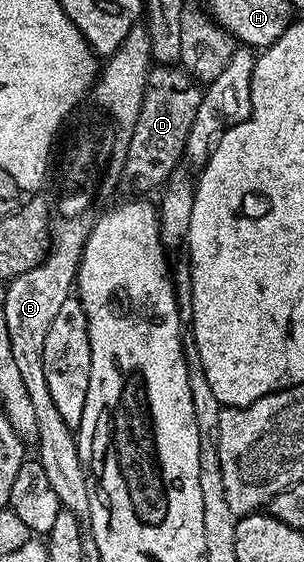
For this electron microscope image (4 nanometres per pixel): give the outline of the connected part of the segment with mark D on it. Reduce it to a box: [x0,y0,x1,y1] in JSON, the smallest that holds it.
[126,64,203,189]

